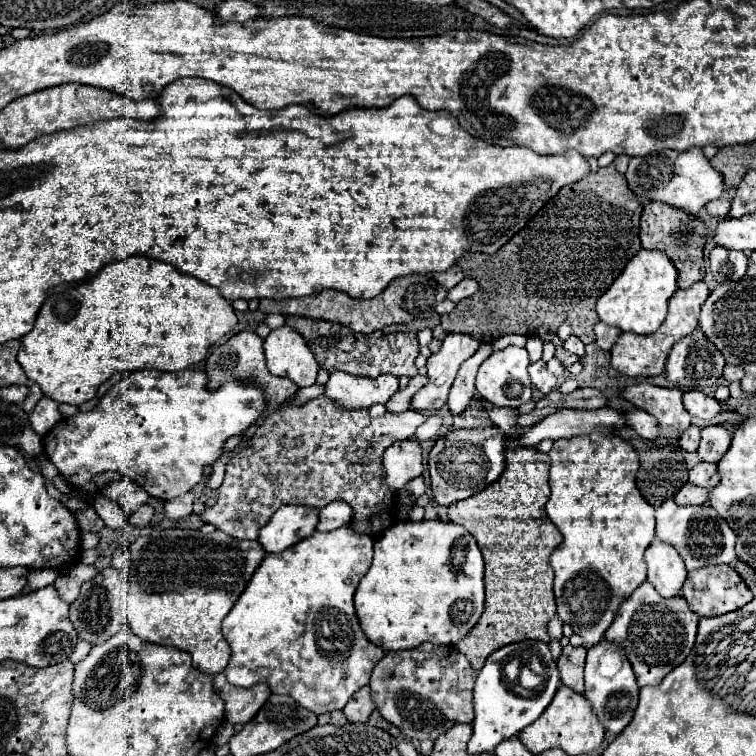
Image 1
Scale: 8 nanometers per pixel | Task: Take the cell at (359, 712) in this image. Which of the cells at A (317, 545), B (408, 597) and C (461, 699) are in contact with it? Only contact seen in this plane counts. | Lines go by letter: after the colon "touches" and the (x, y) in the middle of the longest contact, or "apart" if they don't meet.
A: touches (352, 694)
B: apart
C: touches (371, 697)

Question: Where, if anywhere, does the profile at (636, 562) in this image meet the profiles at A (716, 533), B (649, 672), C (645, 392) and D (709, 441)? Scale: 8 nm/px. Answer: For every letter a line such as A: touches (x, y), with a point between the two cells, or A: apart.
A: touches (654, 522)
B: touches (620, 606)
C: apart
D: apart

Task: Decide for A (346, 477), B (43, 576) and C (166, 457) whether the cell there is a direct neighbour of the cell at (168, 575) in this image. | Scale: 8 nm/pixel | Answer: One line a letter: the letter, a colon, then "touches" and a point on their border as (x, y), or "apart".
A: touches (234, 536)
B: apart
C: apart

